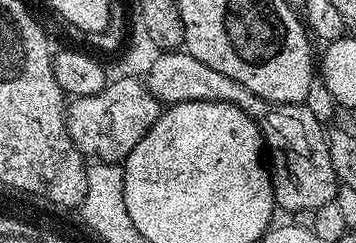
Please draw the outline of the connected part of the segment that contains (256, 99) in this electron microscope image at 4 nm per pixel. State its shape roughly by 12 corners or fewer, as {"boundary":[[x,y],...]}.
{"boundary":[[187,51],[146,76],[165,106],[228,101],[270,154],[285,214],[335,201],[328,135],[303,105],[273,105]]}

